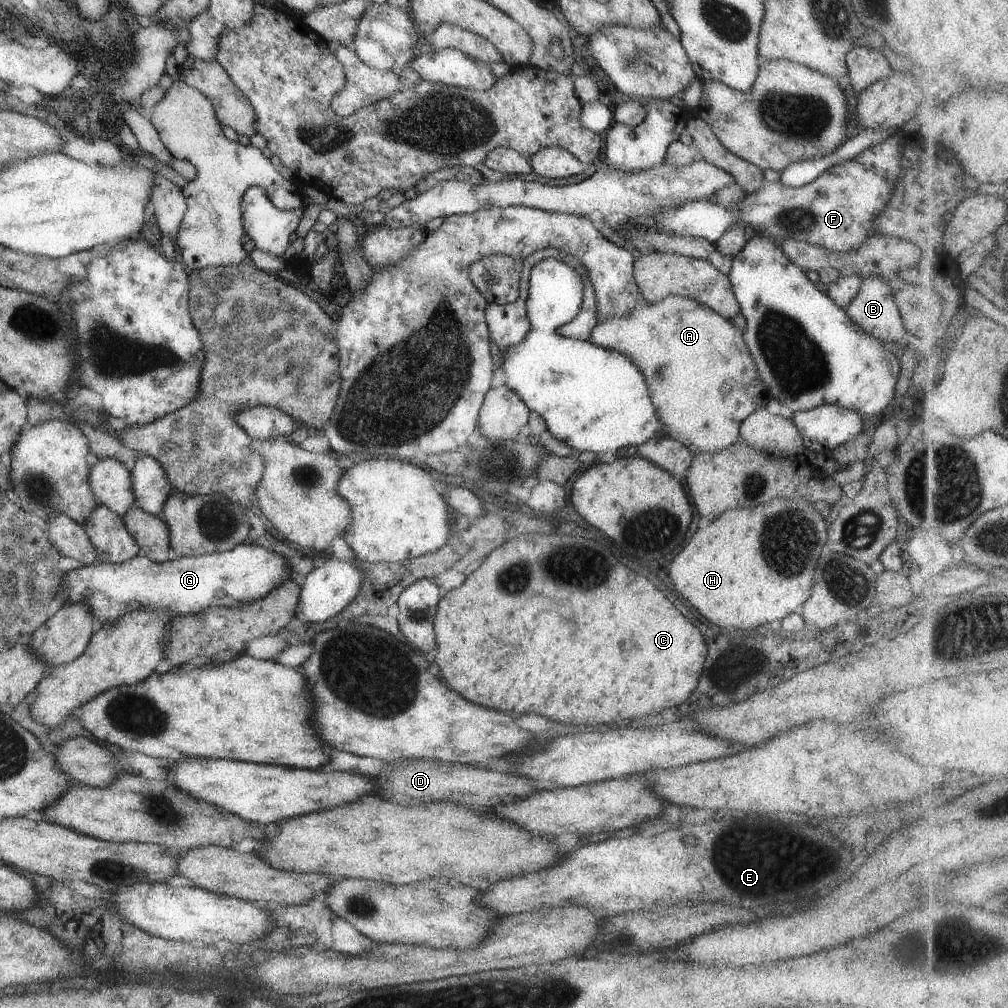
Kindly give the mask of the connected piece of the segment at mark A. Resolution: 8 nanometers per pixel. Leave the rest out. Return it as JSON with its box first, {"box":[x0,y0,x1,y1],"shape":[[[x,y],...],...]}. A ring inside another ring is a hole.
{"box":[588,295,770,453],"shape":[[[669,295],[656,303],[637,306],[626,317],[611,317],[596,323],[588,341],[598,347],[611,349],[627,357],[645,376],[649,398],[655,406],[662,436],[680,442],[694,452],[714,453],[727,448],[739,439],[741,421],[770,399],[767,385],[761,380],[757,367],[742,339],[742,332],[731,320],[719,316],[697,301]],[[733,380],[734,385],[721,396],[721,384]]]}

